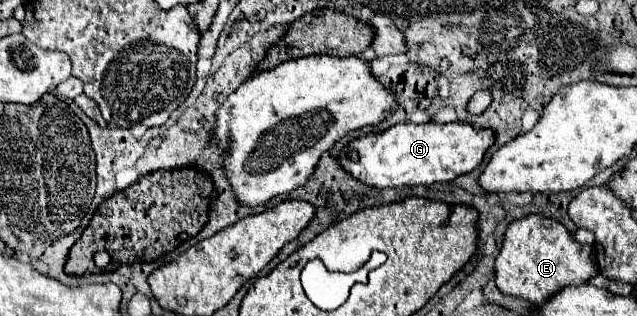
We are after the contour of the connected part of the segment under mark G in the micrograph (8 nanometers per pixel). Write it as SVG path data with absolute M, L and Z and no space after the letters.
M395 124L383 132L373 132L363 138L351 140L343 156L357 156L357 160L343 162L343 168L361 184L373 188L403 188L403 186L429 186L435 182L451 182L459 174L471 172L481 164L487 148L493 144L491 130L475 132L473 126L453 124Z

